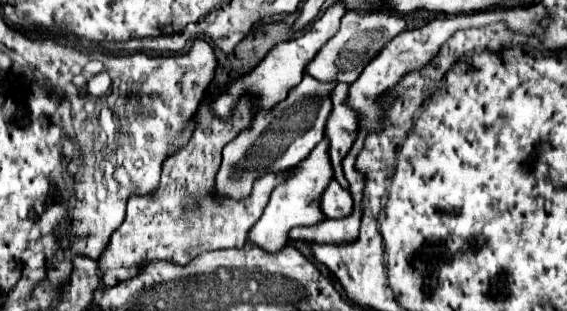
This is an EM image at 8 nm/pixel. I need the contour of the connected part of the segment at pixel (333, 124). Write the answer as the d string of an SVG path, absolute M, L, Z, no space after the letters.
M338 84L332 92L332 104L334 110L328 118L326 136L330 138L330 160L334 166L334 178L340 182L340 186L348 188L348 180L344 180L342 172L342 160L352 148L356 140L356 132L360 130L358 112L354 108L348 108L348 84Z

